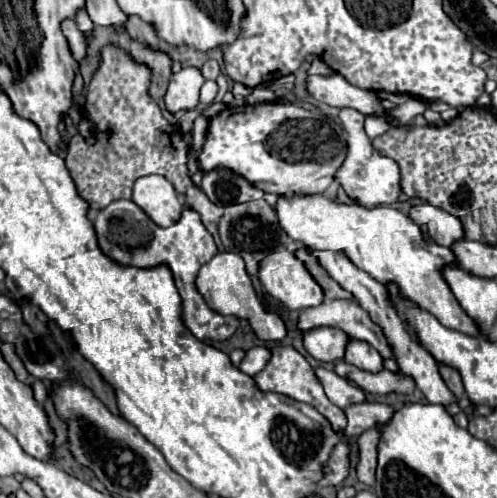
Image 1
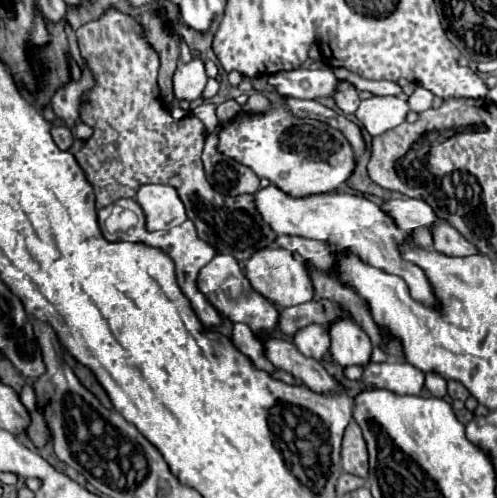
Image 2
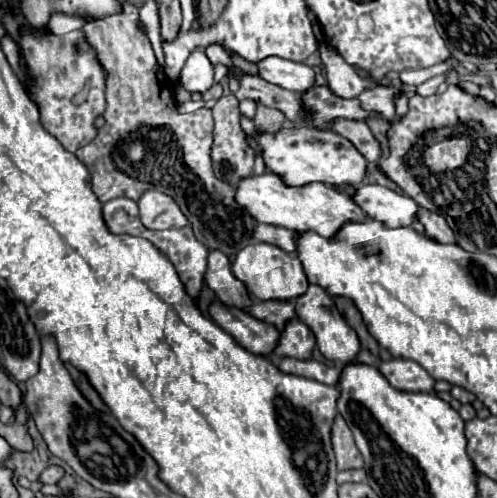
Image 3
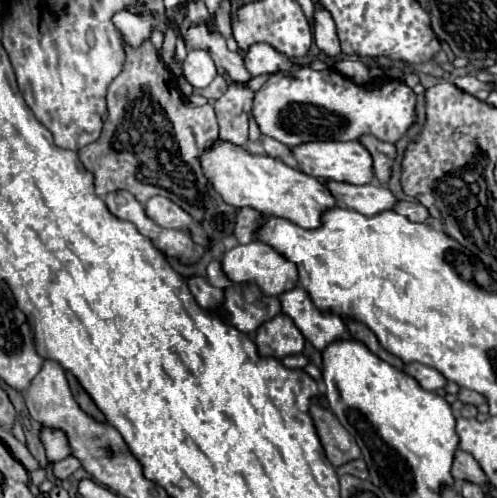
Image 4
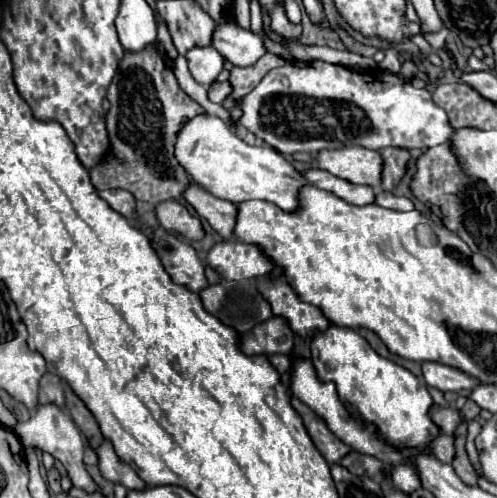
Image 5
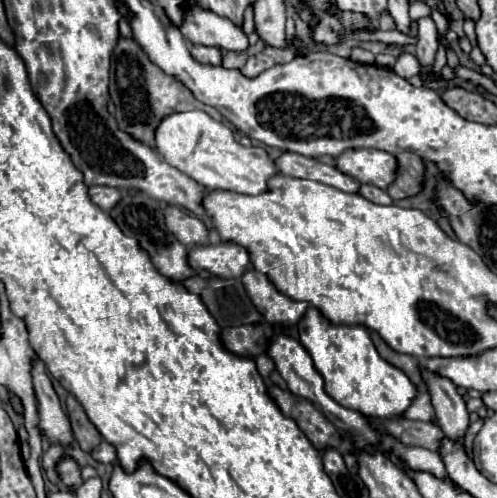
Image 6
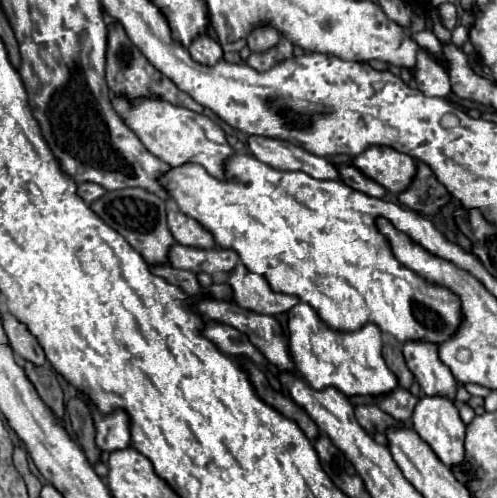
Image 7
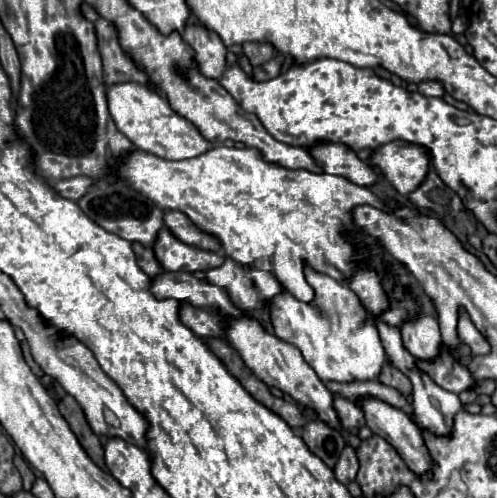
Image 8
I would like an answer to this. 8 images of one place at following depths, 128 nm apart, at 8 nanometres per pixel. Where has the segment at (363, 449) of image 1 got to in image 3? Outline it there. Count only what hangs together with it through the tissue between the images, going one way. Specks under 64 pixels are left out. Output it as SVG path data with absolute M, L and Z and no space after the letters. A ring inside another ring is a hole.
M336 416L332 424L332 448L336 454L338 470L352 470L364 466L360 450L356 448L352 440L352 432L348 432L348 426L344 424L342 416Z

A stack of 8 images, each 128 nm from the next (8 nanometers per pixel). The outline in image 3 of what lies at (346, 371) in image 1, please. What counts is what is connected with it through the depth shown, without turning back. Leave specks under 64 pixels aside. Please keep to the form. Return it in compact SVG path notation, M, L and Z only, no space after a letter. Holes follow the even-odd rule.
M390 360L378 364L380 372L388 376L388 382L394 388L406 392L432 392L436 380L416 362L412 360Z

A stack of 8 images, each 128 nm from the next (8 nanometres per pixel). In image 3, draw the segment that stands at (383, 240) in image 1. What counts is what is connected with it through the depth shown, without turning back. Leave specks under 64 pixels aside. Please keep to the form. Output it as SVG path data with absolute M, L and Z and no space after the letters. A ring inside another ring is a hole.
M268 170L260 176L252 174L248 178L242 178L236 186L234 200L242 208L246 208L254 220L276 224L294 232L312 230L324 238L332 236L332 232L336 232L336 228L340 228L340 224L346 224L348 220L368 220L368 216L360 212L358 204L354 204L354 200L342 194L340 190L322 182L310 182L310 184L292 188L292 186L286 186L278 174Z

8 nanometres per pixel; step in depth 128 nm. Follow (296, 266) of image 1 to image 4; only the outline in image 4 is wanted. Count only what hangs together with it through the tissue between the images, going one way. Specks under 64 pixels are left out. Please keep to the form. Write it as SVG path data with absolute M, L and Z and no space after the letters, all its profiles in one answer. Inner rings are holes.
M258 240L248 242L248 244L238 244L230 248L228 252L224 252L222 270L232 282L256 282L262 292L268 292L268 296L278 296L298 284L296 266L284 256L280 256L272 246L258 242Z

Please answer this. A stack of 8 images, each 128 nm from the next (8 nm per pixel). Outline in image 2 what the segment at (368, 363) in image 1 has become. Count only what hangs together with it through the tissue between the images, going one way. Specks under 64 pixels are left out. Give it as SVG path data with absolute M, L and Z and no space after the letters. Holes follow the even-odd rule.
M338 318L328 324L330 334L330 356L340 366L350 364L368 364L372 354L372 342L364 336L362 328L356 328L352 320Z

